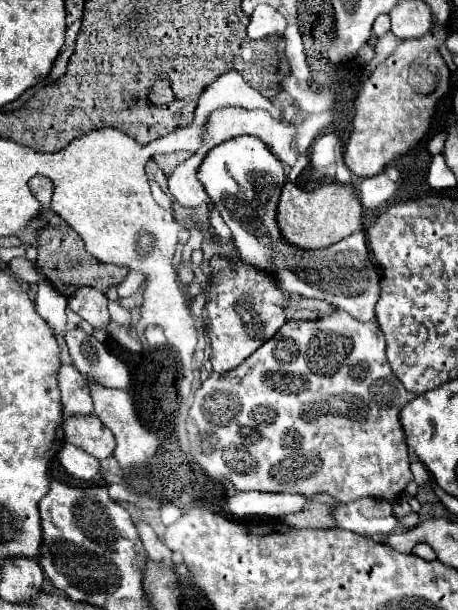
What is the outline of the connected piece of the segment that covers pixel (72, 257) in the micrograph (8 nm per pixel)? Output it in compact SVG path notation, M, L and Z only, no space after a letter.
M46 211L46 213L44 213L44 219L46 219L50 225L44 227L44 229L40 231L40 235L38 235L38 243L40 243L40 245L38 245L38 259L36 259L36 263L38 263L38 267L42 267L46 279L54 285L54 289L56 289L58 293L70 297L70 295L74 295L76 289L82 287L82 285L90 285L90 287L94 287L94 289L106 293L108 287L118 285L118 283L126 277L128 269L116 267L116 265L98 263L98 259L92 257L92 255L84 249L80 237L78 237L72 229L68 229L68 225L64 225L58 217L52 217L52 215Z

